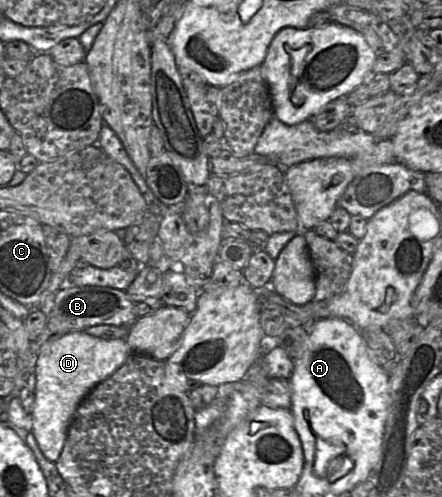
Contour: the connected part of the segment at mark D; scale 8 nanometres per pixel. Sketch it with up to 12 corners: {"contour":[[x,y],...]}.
{"contour":[[70,331],[40,347],[32,428],[56,462],[81,401],[132,354]]}

